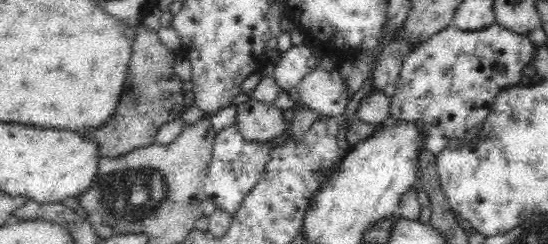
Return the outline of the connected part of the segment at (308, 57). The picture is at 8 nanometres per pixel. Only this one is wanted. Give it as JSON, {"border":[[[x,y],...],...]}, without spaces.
{"border":[[[304,45],[293,47],[283,54],[283,58],[274,66],[274,79],[281,92],[294,93],[294,89],[301,82],[301,79],[311,70],[315,69],[317,58]]]}

